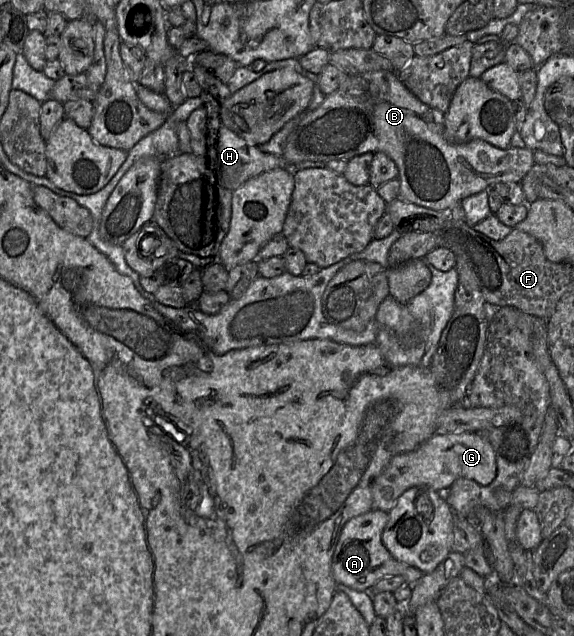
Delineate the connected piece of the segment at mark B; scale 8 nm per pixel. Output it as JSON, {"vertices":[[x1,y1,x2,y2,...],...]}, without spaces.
{"vertices":[[380,70,366,72,360,75,348,75,347,78,339,85,338,89,335,92,325,95,323,102,317,108,306,112,303,120,298,124,298,126,291,132,291,134,287,138,283,158,288,162,289,165,295,165,296,163,301,161,349,161,353,157,368,152,384,152,391,159,394,160,394,162,397,164,399,168,399,198,401,198,404,201,425,206,436,211,449,211,455,205,461,203,461,201,464,198,478,193,482,190,488,189,490,186,493,186,499,182,521,183,524,176,528,173,528,171,532,168,534,164,534,151,527,147,519,148,510,146,505,149,500,149,483,140,472,140,466,143,453,144,445,139,444,127,445,113,422,103,404,86,404,84,399,79,397,72]]}

